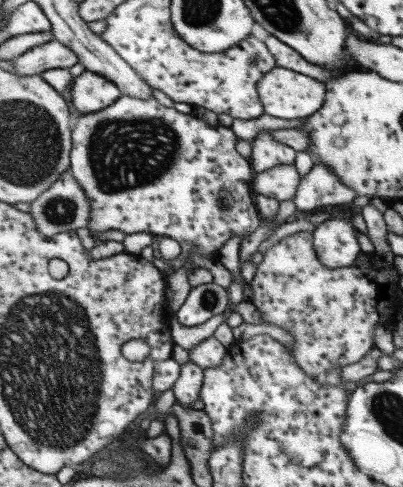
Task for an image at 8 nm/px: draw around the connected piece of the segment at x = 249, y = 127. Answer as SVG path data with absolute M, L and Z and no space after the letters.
M263 113L247 120L232 118L229 128L235 130L235 134L238 135L239 139L251 141L251 138L255 138L255 136L257 136L259 132L263 132L263 130L299 128L299 125L303 123L303 119L307 119L307 117L295 118L295 120L283 120L281 118L273 118L273 116Z

